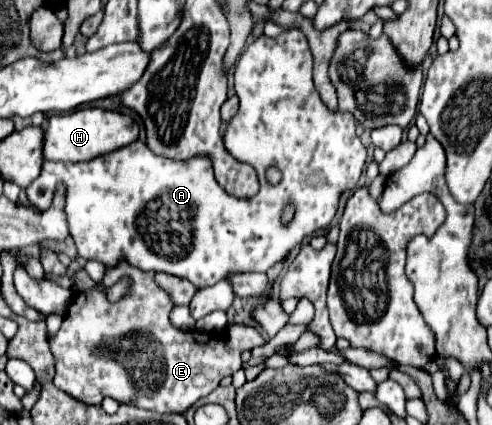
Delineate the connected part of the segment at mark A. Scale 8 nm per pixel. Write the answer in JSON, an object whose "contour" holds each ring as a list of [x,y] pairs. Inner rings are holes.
{"contour":[[[286,30],[282,32],[280,36],[276,38],[268,38],[268,36],[258,36],[250,46],[244,48],[244,52],[240,54],[236,66],[234,66],[234,89],[239,98],[239,108],[234,118],[228,120],[226,124],[226,132],[224,132],[224,148],[226,152],[230,152],[236,160],[252,160],[252,166],[256,168],[258,172],[258,180],[260,180],[260,192],[256,196],[252,196],[250,200],[238,200],[230,194],[224,192],[224,188],[214,180],[214,168],[212,168],[212,160],[208,156],[194,156],[190,160],[184,160],[184,162],[176,162],[176,160],[170,160],[170,158],[164,158],[164,156],[158,156],[154,154],[142,140],[136,140],[132,142],[130,146],[126,148],[120,148],[120,150],[114,150],[110,154],[102,154],[94,160],[88,160],[88,162],[76,162],[76,164],[62,164],[62,162],[44,162],[42,166],[42,174],[38,180],[34,180],[28,188],[26,188],[26,194],[28,194],[28,200],[38,208],[38,210],[48,210],[52,206],[52,198],[54,198],[54,190],[56,186],[62,182],[66,184],[66,206],[64,206],[64,212],[66,212],[66,220],[68,220],[68,228],[70,228],[70,236],[74,238],[76,242],[76,248],[78,248],[78,256],[84,258],[84,260],[96,260],[96,262],[102,262],[106,268],[114,268],[118,266],[120,262],[128,262],[140,270],[152,270],[152,272],[166,272],[166,274],[172,274],[172,276],[180,276],[180,278],[186,278],[190,280],[194,286],[214,286],[216,282],[228,278],[230,274],[244,274],[244,272],[266,272],[270,266],[274,266],[276,262],[280,262],[284,256],[288,256],[288,252],[300,244],[306,236],[318,232],[318,230],[324,230],[336,210],[338,210],[338,200],[340,200],[340,194],[346,192],[346,190],[354,190],[356,184],[358,184],[358,178],[362,174],[362,168],[366,166],[366,148],[362,146],[360,138],[356,136],[356,120],[352,114],[348,112],[340,112],[340,110],[330,110],[318,96],[316,88],[314,88],[314,82],[312,82],[312,52],[308,48],[308,40],[306,36],[300,32],[300,30]],[[268,168],[278,168],[282,172],[282,180],[280,184],[272,186],[268,180],[266,180],[266,170]],[[286,206],[294,206],[294,216],[290,222],[284,222],[282,220],[282,212]]]}

